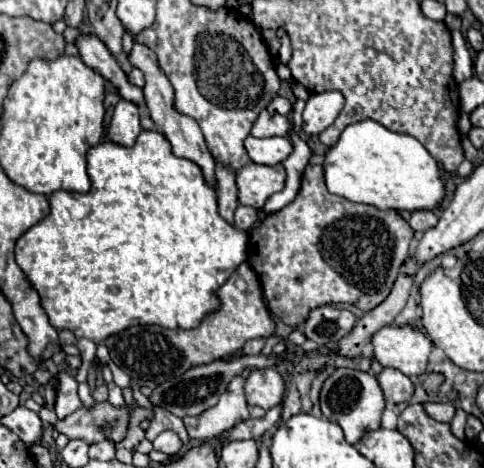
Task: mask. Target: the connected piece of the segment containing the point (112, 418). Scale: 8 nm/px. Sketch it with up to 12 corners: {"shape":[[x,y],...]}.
{"shape":[[96,402],[56,422],[68,438],[122,442],[130,408]]}

